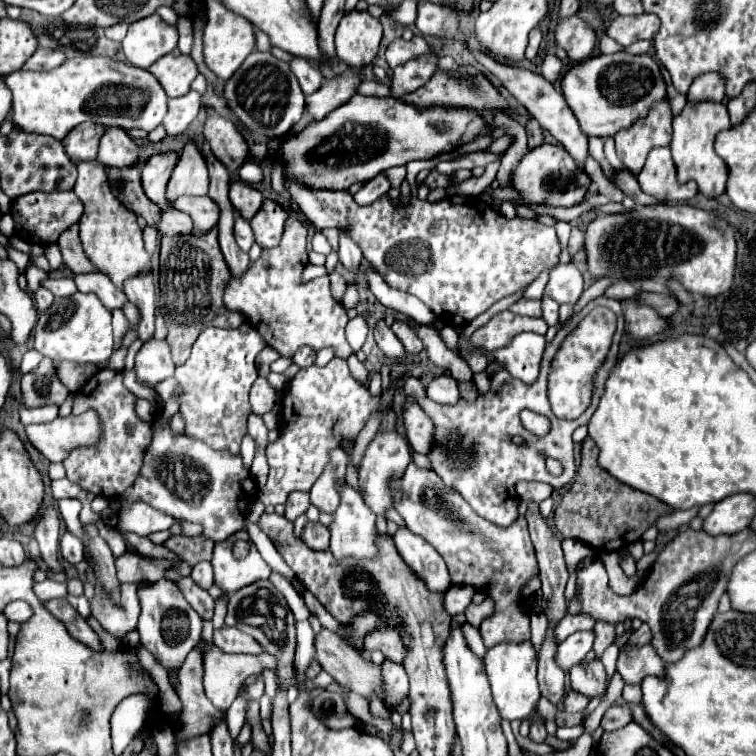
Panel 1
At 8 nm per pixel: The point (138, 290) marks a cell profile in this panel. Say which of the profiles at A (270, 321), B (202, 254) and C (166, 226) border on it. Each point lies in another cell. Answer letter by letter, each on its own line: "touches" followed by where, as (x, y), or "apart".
A: apart
B: touches (156, 298)
C: apart

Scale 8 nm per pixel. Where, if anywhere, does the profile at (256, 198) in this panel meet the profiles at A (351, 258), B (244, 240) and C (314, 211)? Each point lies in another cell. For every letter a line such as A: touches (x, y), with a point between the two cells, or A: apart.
A: apart
B: touches (243, 217)
C: apart

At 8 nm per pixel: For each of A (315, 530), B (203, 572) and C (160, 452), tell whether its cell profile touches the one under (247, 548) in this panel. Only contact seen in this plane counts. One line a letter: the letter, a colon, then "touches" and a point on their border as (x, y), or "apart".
A: apart
B: touches (213, 571)
C: touches (231, 535)

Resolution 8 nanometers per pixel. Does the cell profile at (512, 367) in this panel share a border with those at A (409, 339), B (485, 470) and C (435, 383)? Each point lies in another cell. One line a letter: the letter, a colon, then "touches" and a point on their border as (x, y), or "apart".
A: apart
B: touches (538, 369)
C: apart

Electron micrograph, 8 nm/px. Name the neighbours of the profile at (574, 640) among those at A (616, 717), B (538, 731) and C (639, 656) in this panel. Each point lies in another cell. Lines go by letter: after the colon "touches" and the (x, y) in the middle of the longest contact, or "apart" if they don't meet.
A: apart
B: apart
C: apart

